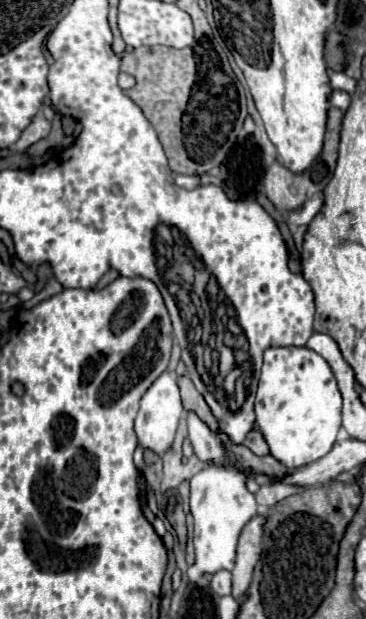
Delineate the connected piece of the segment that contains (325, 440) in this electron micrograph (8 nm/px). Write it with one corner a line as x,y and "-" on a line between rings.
268,347
254,411
270,455
288,469
298,469
324,457
336,443
342,427
342,395
332,367
308,347

